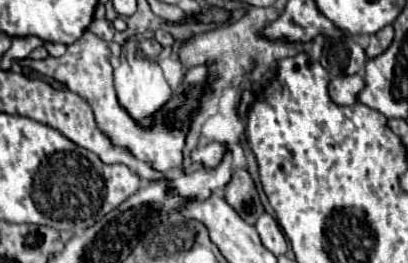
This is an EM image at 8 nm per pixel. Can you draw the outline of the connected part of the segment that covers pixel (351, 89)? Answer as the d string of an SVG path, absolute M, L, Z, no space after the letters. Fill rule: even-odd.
M345 75L331 79L331 99L337 105L353 105L357 103L357 95L363 91L365 81L361 75Z

